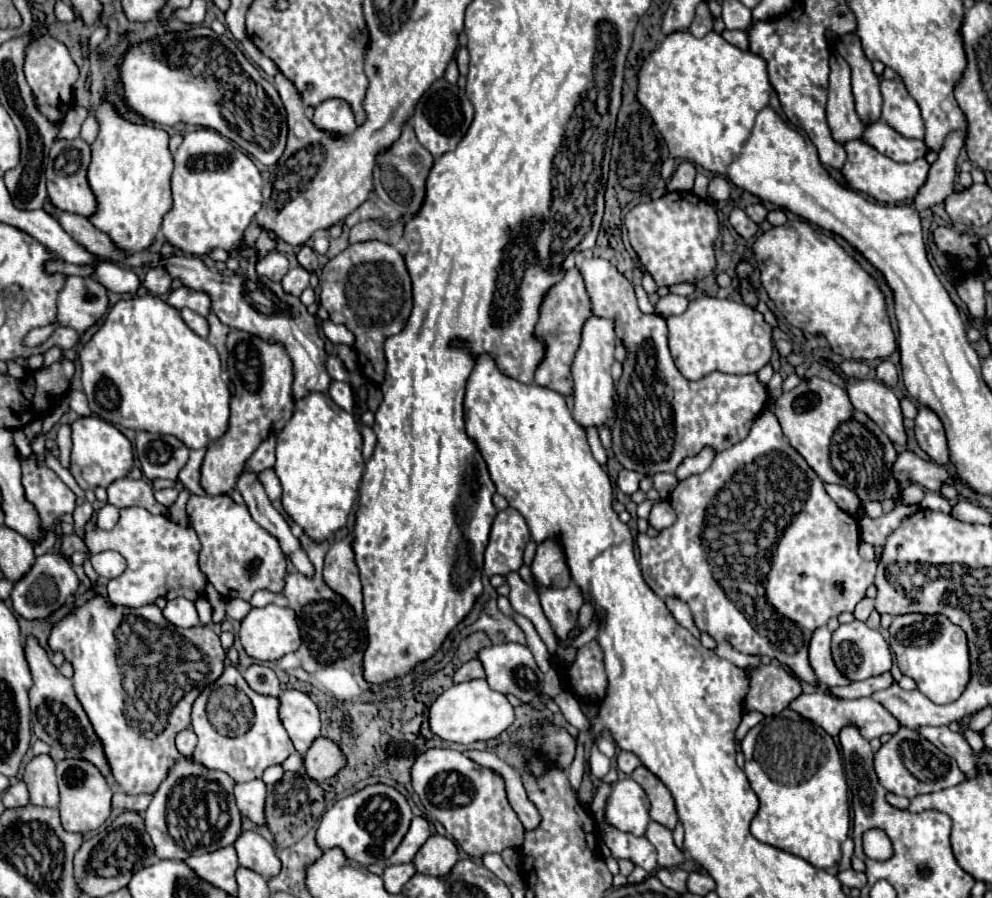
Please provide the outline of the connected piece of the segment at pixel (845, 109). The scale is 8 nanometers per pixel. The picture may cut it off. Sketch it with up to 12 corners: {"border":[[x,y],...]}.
{"border":[[830,59],[828,125],[836,141],[862,137],[850,65]]}

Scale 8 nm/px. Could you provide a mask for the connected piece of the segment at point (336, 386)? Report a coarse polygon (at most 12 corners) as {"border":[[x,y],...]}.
{"border":[[330,381],[328,395],[344,411],[354,411],[352,387]]}

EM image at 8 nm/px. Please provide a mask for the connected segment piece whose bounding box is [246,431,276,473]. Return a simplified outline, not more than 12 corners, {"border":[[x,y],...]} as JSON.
{"border":[[272,431],[248,459],[256,473],[274,465],[276,431]]}

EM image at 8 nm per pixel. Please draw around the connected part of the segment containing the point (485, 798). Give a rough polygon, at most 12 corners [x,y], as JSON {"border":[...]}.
{"border":[[454,749],[410,777],[468,855],[522,845],[504,781]]}

